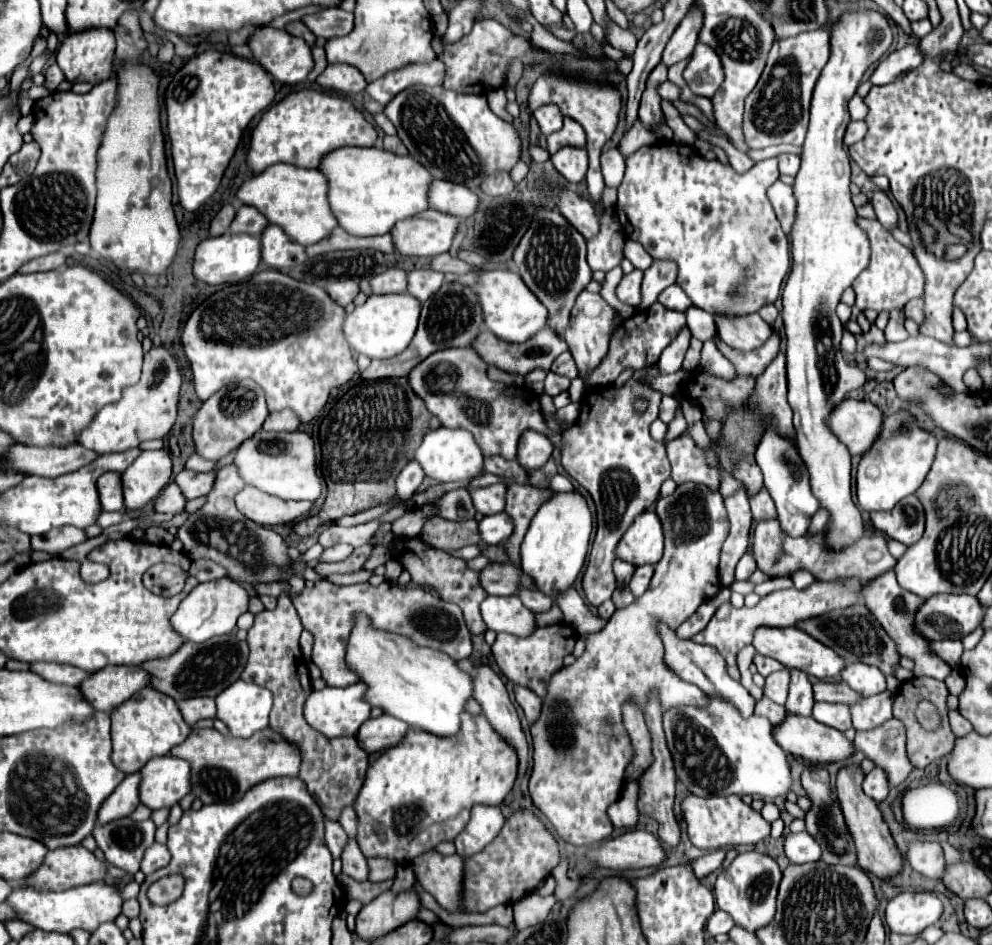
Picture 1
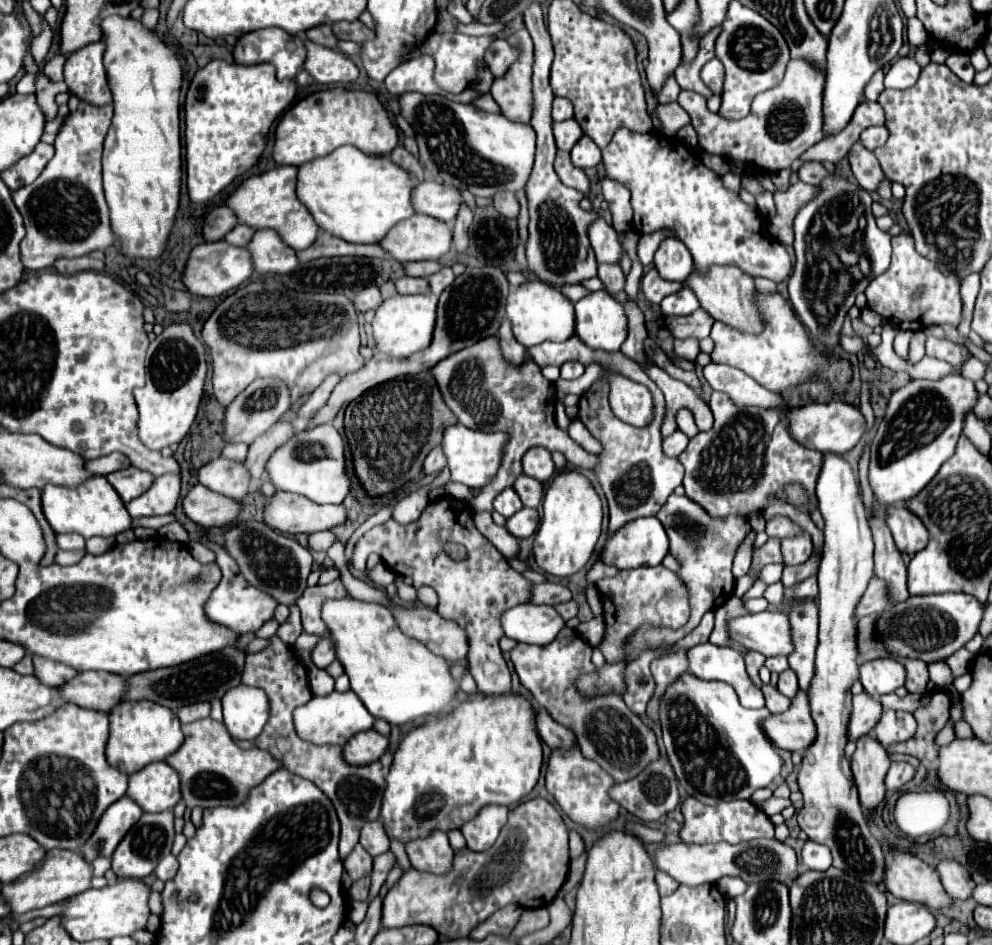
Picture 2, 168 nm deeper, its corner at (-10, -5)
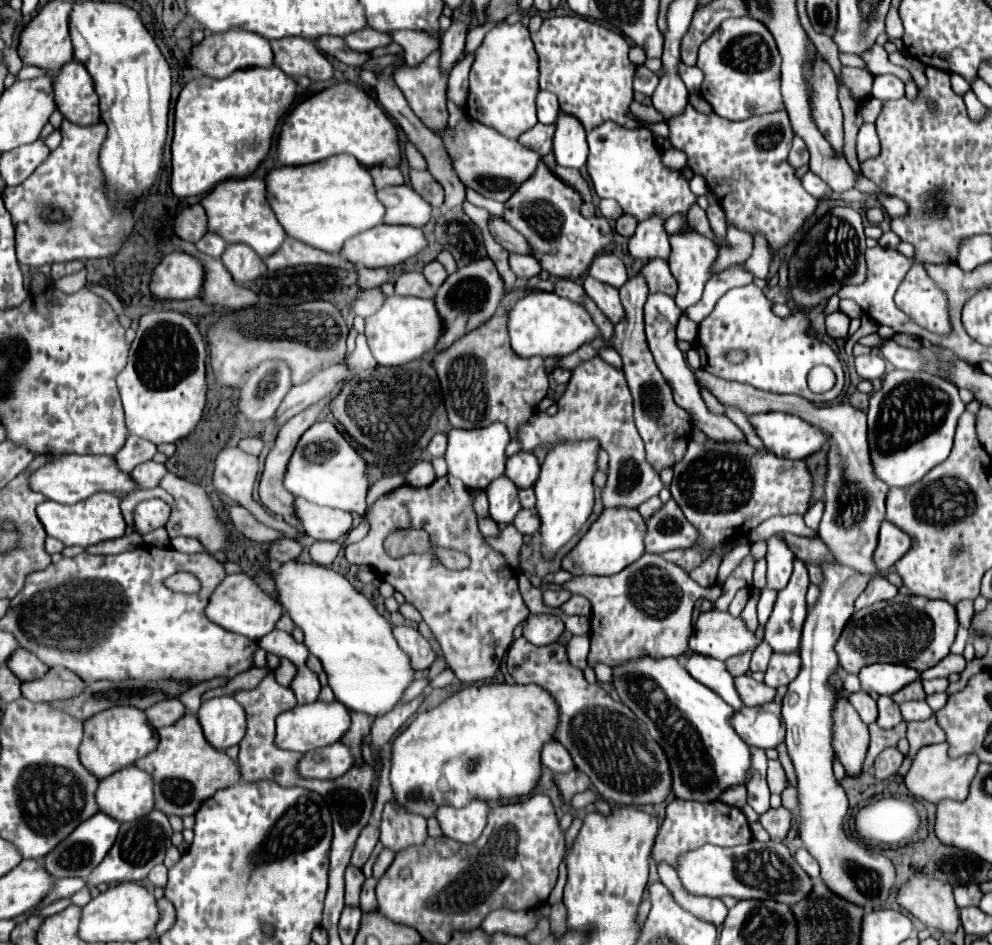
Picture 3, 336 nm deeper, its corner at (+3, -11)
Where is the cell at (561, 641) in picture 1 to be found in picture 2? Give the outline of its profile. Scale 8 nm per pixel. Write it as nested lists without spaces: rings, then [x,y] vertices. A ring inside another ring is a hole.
[[[562,628],[548,646],[516,644],[510,650],[514,670],[534,700],[546,708],[556,722],[568,726],[578,736],[576,740],[586,758],[596,760],[616,782],[624,782],[640,774],[652,760],[658,758],[656,734],[642,718],[626,708],[620,696],[612,694],[586,700],[576,692],[574,680],[584,672],[596,670],[596,666],[590,662],[590,656],[592,646],[572,628]]]

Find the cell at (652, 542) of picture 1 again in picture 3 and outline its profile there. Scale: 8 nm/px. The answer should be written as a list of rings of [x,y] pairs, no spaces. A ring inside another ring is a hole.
[[[605,508],[601,516],[591,524],[587,534],[577,542],[577,546],[563,558],[561,568],[573,576],[581,574],[597,574],[611,576],[621,572],[631,562],[639,560],[645,552],[645,520],[633,508]]]

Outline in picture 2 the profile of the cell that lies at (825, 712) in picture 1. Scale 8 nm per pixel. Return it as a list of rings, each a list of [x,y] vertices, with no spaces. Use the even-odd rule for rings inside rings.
[[[866,692],[852,698],[852,712],[848,722],[848,740],[858,740],[872,732],[876,722],[882,716],[882,706]]]

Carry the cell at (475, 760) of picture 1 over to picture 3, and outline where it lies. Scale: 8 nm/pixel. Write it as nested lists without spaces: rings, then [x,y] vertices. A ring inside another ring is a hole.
[[[481,684],[481,686],[465,686],[459,692],[455,692],[453,696],[449,696],[447,700],[443,700],[439,706],[421,712],[409,726],[407,730],[403,730],[393,746],[391,746],[391,754],[393,754],[393,764],[391,764],[391,786],[393,786],[393,794],[395,794],[395,802],[399,806],[405,806],[409,812],[413,814],[421,814],[425,818],[435,816],[437,808],[441,804],[449,804],[455,808],[461,808],[465,804],[469,804],[473,798],[481,798],[485,802],[501,802],[503,798],[513,798],[513,796],[523,796],[529,794],[539,778],[541,778],[541,748],[543,744],[547,744],[549,740],[555,740],[555,732],[557,732],[557,702],[545,694],[545,690],[537,684]]]

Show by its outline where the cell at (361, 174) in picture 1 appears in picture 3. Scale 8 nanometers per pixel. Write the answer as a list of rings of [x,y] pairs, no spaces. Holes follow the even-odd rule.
[[[337,154],[307,166],[275,168],[265,176],[265,190],[287,236],[323,252],[339,252],[345,240],[381,224],[385,214],[369,170],[349,154]]]

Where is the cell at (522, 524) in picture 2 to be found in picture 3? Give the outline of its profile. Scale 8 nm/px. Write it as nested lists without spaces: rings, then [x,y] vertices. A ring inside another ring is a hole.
[[[521,510],[515,520],[513,520],[515,528],[521,532],[521,534],[535,534],[537,528],[541,528],[541,520],[537,520],[537,510]]]

